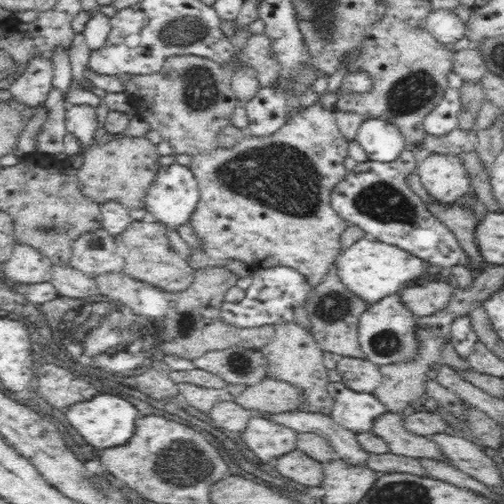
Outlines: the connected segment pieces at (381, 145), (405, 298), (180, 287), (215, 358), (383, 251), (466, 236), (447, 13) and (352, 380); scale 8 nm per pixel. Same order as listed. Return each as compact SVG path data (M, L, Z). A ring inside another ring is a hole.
M366 119L358 130L355 140L375 162L393 162L405 151L405 140L400 130L388 121Z
M432 281L424 286L407 287L401 291L401 301L415 317L441 311L454 294L456 287L445 281Z
M133 220L120 234L116 235L117 252L120 252L122 270L126 274L164 291L180 292L188 288L189 284L192 284L192 281L195 279L195 269L189 265L189 261L182 260L170 244L171 242L165 234L163 225L158 222L148 223L142 220Z
M231 346L226 350L205 352L193 360L195 368L218 375L238 389L254 386L268 376L268 363L259 349Z
M368 238L357 240L350 248L340 252L335 260L340 281L349 291L358 295L367 303L375 303L394 294L410 280L427 276L428 264L420 257L384 241L370 241Z
M425 202L426 208L439 218L441 222L458 238L457 241L462 247L462 250L469 258L469 270L472 276L479 274L486 268L487 262L482 257L478 243L476 243L476 228L478 224L474 219L473 212L465 206L450 203L450 206L445 206L444 203L433 204L433 202Z
M442 8L430 12L426 24L430 34L446 45L462 40L465 36L465 24L454 9Z
M343 356L337 362L337 370L342 382L356 392L372 393L382 380L379 366L366 358Z

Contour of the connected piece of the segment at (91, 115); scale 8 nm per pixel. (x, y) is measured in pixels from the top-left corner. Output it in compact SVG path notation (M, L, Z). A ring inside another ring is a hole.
M72 105L66 109L66 131L80 140L80 148L86 149L98 129L96 107Z

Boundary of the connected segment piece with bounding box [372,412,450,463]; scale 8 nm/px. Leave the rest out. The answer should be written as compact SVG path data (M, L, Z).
M389 413L373 422L372 432L382 437L389 446L389 452L408 458L430 458L439 461L450 460L440 450L437 442L426 436L410 432L404 425L401 413Z

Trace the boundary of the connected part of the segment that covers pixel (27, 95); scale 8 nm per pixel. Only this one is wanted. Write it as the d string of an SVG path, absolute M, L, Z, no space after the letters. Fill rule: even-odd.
M42 54L34 55L24 73L9 86L12 97L31 108L44 105L52 88L53 64Z

